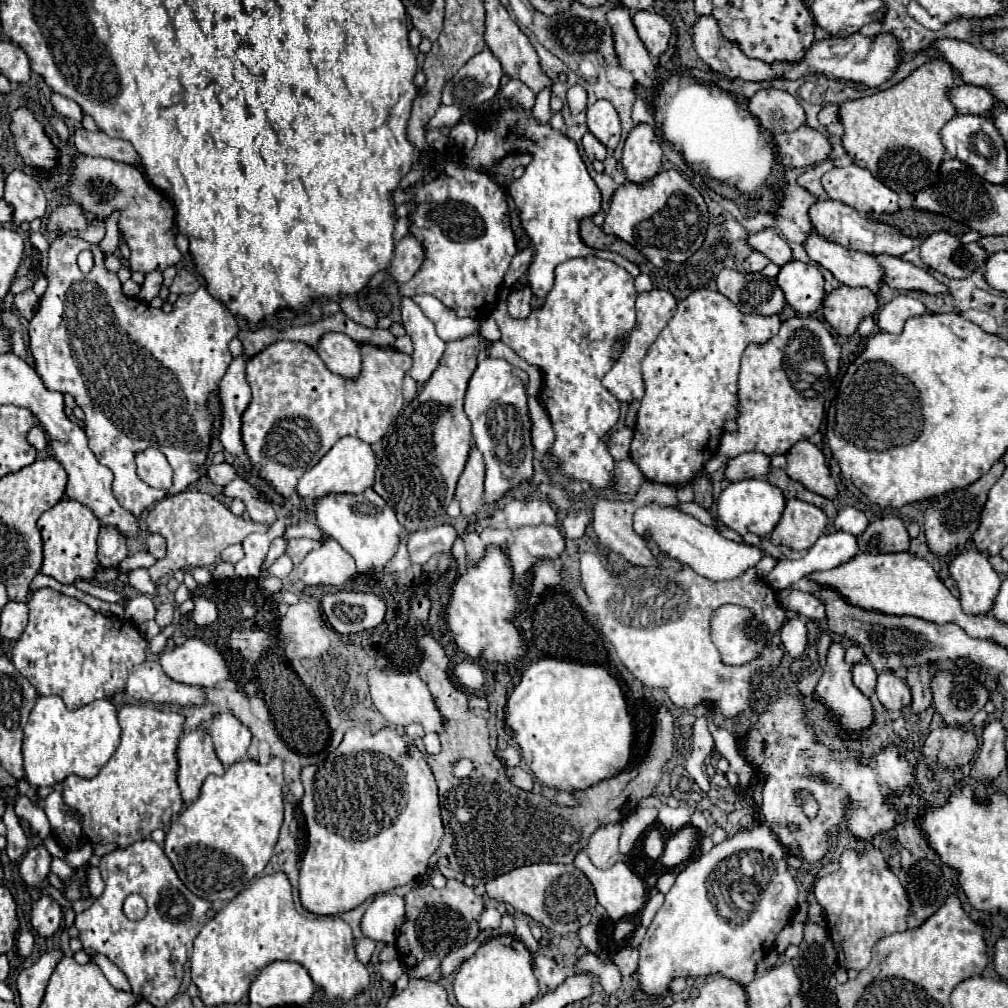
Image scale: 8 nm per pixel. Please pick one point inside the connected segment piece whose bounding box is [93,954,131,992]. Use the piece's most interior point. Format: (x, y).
(112, 973)

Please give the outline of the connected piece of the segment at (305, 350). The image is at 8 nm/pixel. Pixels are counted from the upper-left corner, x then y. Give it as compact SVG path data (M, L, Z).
M277 340L257 356L247 360L245 378L253 390L253 400L241 416L241 438L245 454L251 462L251 468L259 474L259 478L267 480L283 498L289 498L295 492L297 480L319 462L317 450L319 458L323 458L333 448L333 444L343 436L355 436L367 444L377 444L399 416L405 402L401 386L405 372L411 368L411 356L401 354L395 348L375 348L365 344L361 344L361 356L363 356L363 374L357 382L331 374L323 364L323 360L319 360L319 354L303 342Z

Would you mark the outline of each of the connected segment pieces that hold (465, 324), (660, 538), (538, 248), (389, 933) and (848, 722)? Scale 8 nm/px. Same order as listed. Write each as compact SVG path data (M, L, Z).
M421 294L421 296L415 296L413 298L421 310L435 322L437 326L437 336L445 342L449 340L459 340L459 338L465 338L473 332L479 330L479 320L473 320L473 318L459 318L455 316L455 312L451 312L443 302L439 302L435 296L427 296L427 294Z
M651 502L647 506L637 508L633 516L633 528L641 538L651 540L663 554L679 560L681 564L691 566L697 574L709 580L737 578L763 558L763 552L759 548L725 540L717 534L715 528L703 526L699 520L689 514L683 514L675 506L661 506L657 502Z
M507 100L507 106L501 108L497 114L483 116L483 124L477 124L465 114L461 122L469 122L477 128L477 144L475 148L465 154L465 166L475 168L477 172L489 172L489 168L495 166L497 160L519 152L519 154L531 154L529 166L525 166L525 172L519 180L513 180L511 184L511 198L519 210L521 226L525 228L527 236L531 238L535 246L535 256L531 260L527 280L529 288L537 298L545 298L553 286L553 270L557 264L571 260L571 258L587 258L597 256L603 260L611 260L617 266L625 268L631 276L639 276L641 270L637 264L629 262L627 258L615 254L615 252L599 252L599 250L587 250L587 246L579 238L579 222L581 218L595 216L601 208L601 194L593 178L587 174L585 162L579 154L579 148L575 140L565 136L563 132L557 132L551 128L551 124L541 124L533 118L531 110L519 108L515 100Z
M377 894L369 904L361 930L371 940L383 940L387 944L395 942L397 932L405 920L405 898L397 894Z
M835 642L829 644L827 664L823 668L823 676L817 682L815 696L843 724L843 730L847 732L847 736L857 730L865 730L873 722L873 706L871 706L869 698L863 696L863 692L859 692L859 688L855 688L855 684L851 680L851 666L845 662L845 646L843 644L835 644Z

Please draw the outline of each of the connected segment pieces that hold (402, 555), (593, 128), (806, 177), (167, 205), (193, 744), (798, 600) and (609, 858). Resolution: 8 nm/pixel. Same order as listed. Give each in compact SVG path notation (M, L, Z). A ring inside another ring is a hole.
M401 544L397 556L393 558L393 562L391 562L391 566L389 566L389 572L399 572L399 570L405 570L405 568L409 568L409 566L411 566L409 550L407 550L405 544Z
M597 100L587 108L587 128L589 132L607 146L607 150L615 150L621 136L621 122L615 106L609 100Z
M823 160L821 164L817 164L817 166L809 168L807 172L803 172L803 174L797 178L797 182L799 182L803 188L807 188L813 196L817 196L817 199L829 200L830 197L821 184L821 176L823 176L825 172L829 172L831 168L835 168L835 162L833 162L833 160Z
M75 156L69 170L69 182L57 188L59 196L67 196L71 204L77 204L87 220L107 220L113 212L119 212L119 232L131 250L133 272L153 272L175 266L181 260L181 252L175 246L175 210L171 202L155 190L143 176L143 172L131 164L123 164L107 158Z
M203 728L185 732L179 738L177 762L177 784L185 806L189 806L199 796L199 790L209 774L221 776L225 772L213 750L211 736Z
M781 590L781 604L785 604L785 608L795 610L807 618L825 618L827 616L823 600L819 600L813 594L799 592L799 590Z
M607 824L591 836L587 844L587 856L597 868L605 870L621 860L621 854L617 852L619 834L621 834L621 824Z

